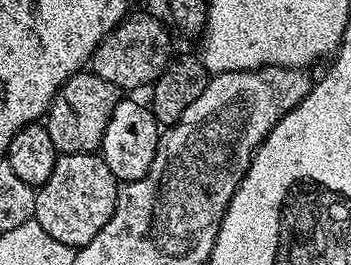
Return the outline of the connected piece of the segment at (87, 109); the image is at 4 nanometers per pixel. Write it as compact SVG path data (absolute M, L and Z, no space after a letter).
M90 70L76 72L57 90L46 113L50 142L54 142L57 153L99 153L106 126L110 122L110 114L114 114L114 106L120 99L121 93L110 82L98 78Z

